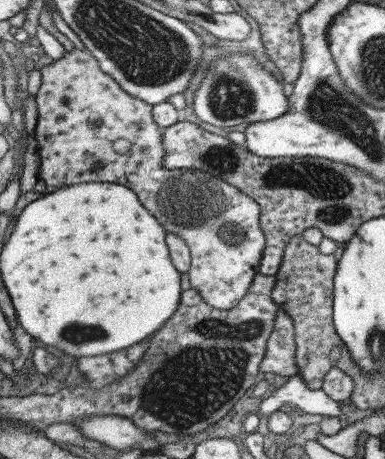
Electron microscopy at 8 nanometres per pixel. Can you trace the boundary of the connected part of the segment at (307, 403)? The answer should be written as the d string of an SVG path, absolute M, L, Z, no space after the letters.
M299 375L287 378L270 397L265 399L265 414L270 415L278 410L279 406L291 405L307 414L336 417L343 422L345 415L341 413L338 402L331 400L321 389L311 390L305 386Z

